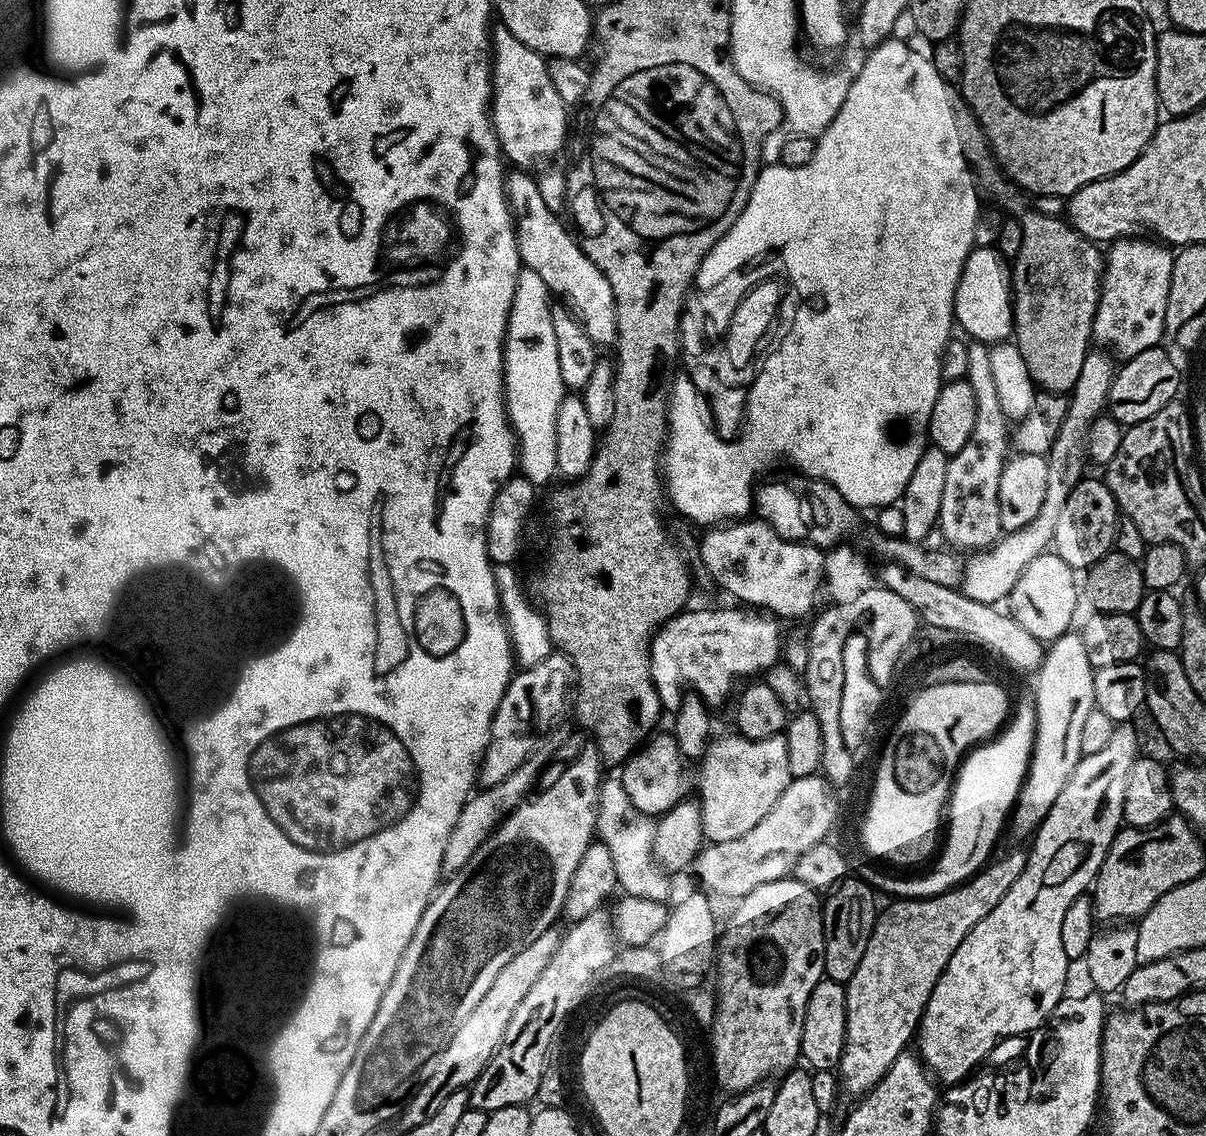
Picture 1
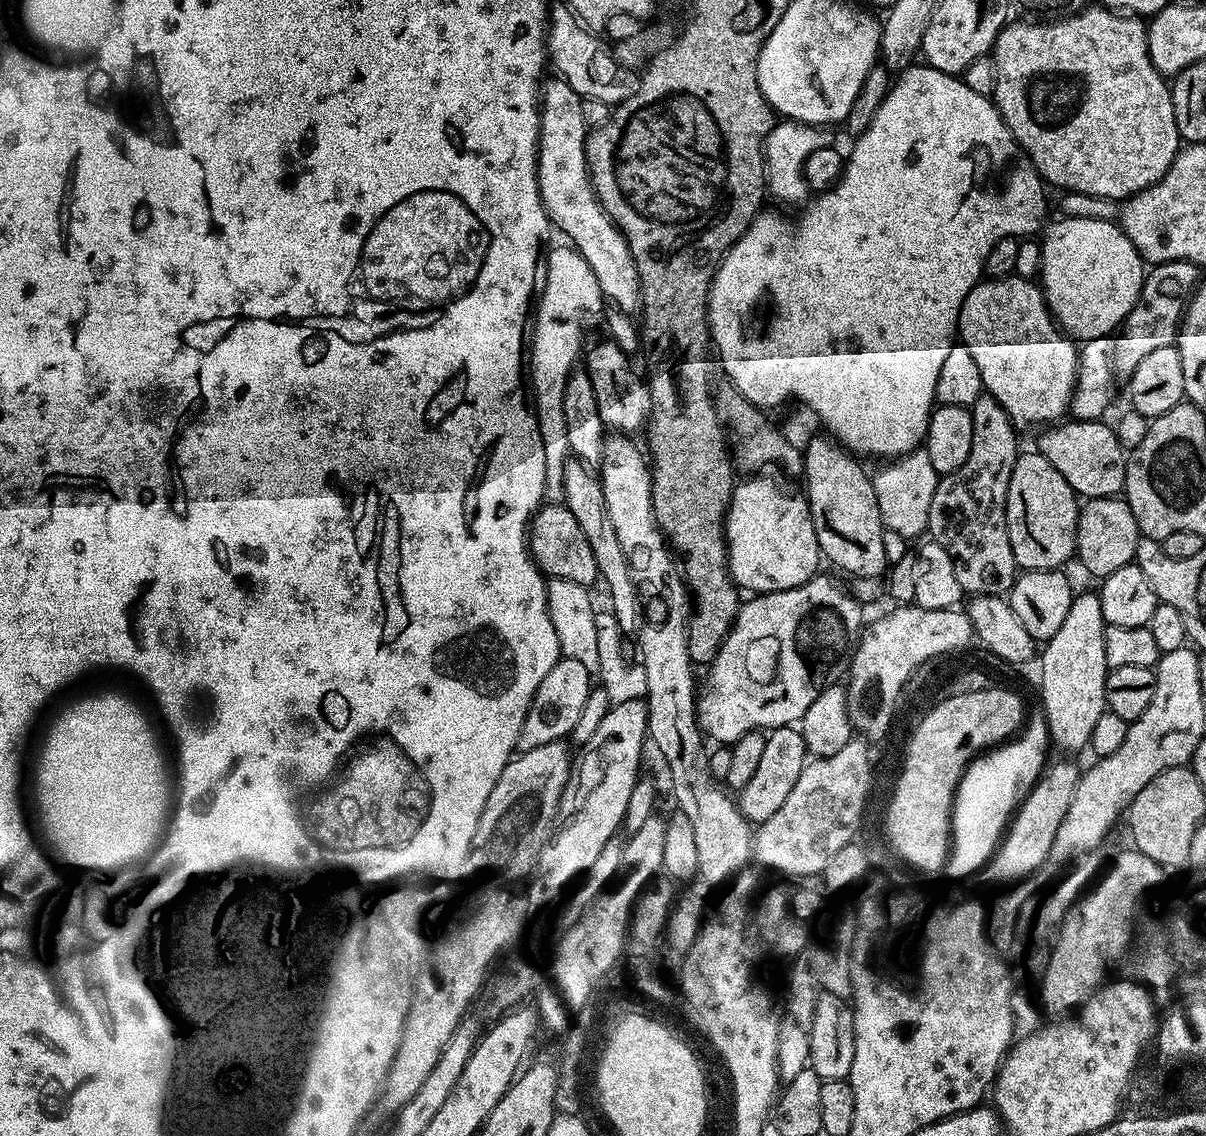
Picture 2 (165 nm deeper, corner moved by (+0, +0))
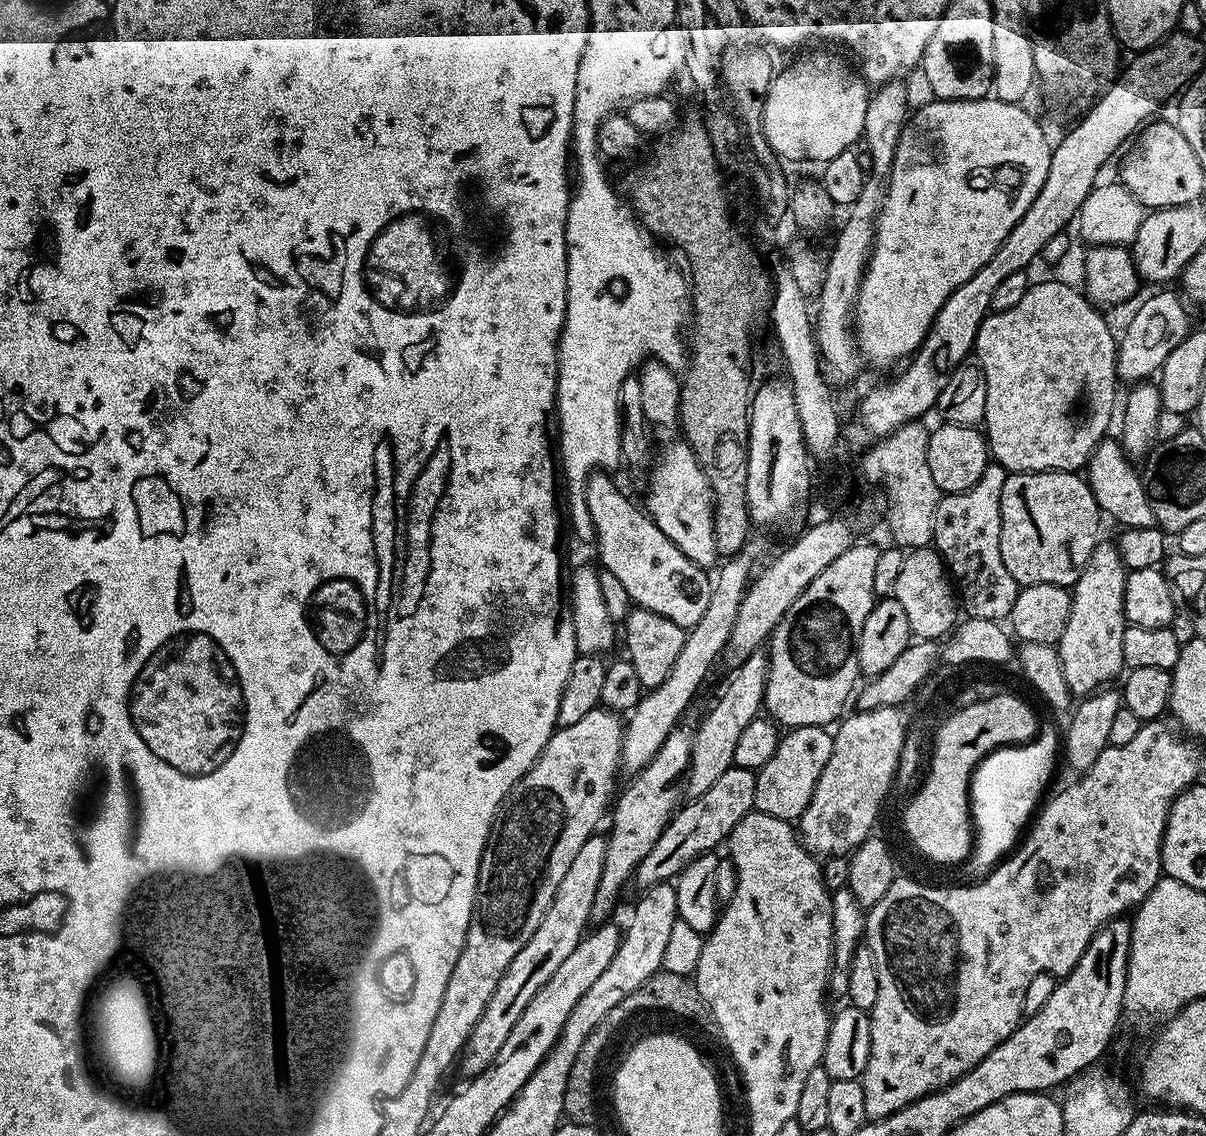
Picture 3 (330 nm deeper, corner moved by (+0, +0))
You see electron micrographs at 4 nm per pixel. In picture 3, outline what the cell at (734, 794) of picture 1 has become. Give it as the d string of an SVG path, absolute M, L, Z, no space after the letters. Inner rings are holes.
M802 726L789 728L779 737L773 756L755 773L755 811L779 820L799 821L810 804L814 786L818 786L818 778L822 778L822 770L826 770L826 762L830 762L833 733L828 731L824 726Z

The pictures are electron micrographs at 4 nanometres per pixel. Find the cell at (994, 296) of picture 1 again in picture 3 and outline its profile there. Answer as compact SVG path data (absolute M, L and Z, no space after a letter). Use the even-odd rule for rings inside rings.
M1044 280L1041 284L1033 283L1029 286L1026 294L1022 294L1022 298L1008 310L989 311L984 321L978 326L974 356L986 378L986 414L982 428L986 433L991 459L1001 464L1005 472L1009 474L1014 472L1076 472L1087 465L1092 452L1101 440L1109 435L1108 427L1112 424L1112 411L1115 408L1117 411L1118 408L1118 400L1116 404L1116 384L1118 385L1116 345L1118 340L1114 332L1112 336L1100 312L1103 311L1093 304L1083 291L1075 292L1070 285L1063 284L1060 280Z

